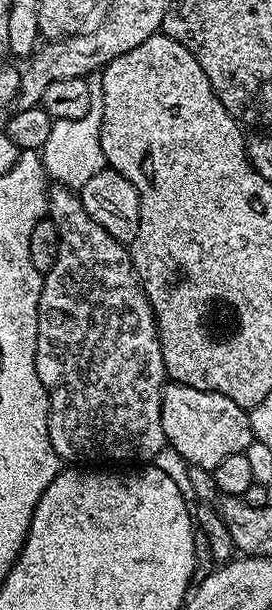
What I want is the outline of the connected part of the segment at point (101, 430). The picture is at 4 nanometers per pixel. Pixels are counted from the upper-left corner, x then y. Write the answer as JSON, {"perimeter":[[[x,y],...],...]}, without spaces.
{"perimeter":[[[53,184],[48,191],[48,212],[47,216],[54,223],[54,227],[58,231],[58,239],[60,246],[58,247],[58,259],[54,263],[54,267],[49,273],[43,274],[44,286],[40,292],[38,299],[38,347],[36,348],[36,366],[38,367],[38,379],[42,379],[42,387],[46,387],[48,392],[48,434],[50,435],[50,443],[54,447],[54,451],[58,454],[61,462],[64,463],[92,463],[88,461],[136,461],[132,463],[148,463],[158,455],[166,446],[164,440],[164,432],[162,431],[162,395],[164,394],[164,386],[166,384],[166,374],[164,371],[164,360],[162,359],[162,347],[160,346],[160,336],[158,335],[158,327],[156,326],[156,317],[152,314],[150,303],[144,294],[144,288],[140,286],[140,278],[136,275],[136,268],[132,266],[131,252],[119,241],[114,239],[114,235],[110,235],[110,231],[103,229],[98,223],[94,223],[94,219],[90,219],[90,215],[86,215],[86,207],[82,207],[79,196],[73,190],[59,184]]]}

